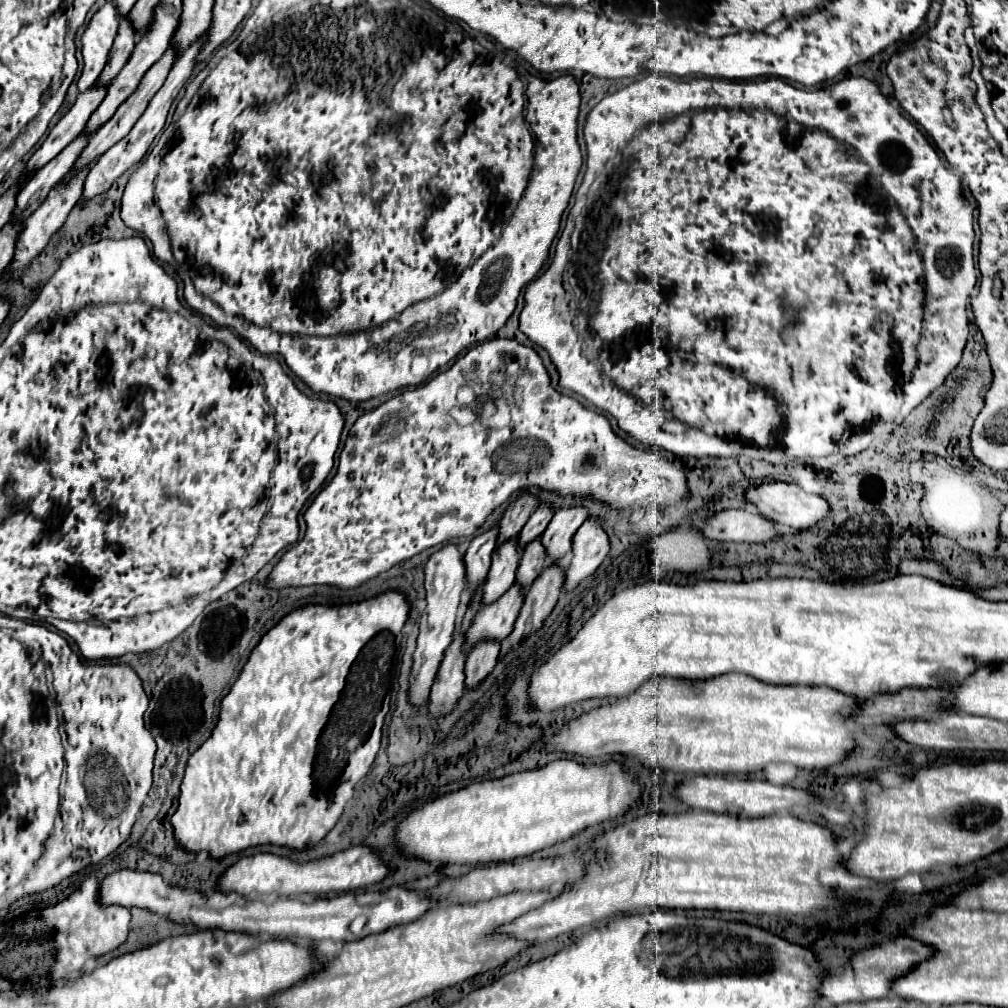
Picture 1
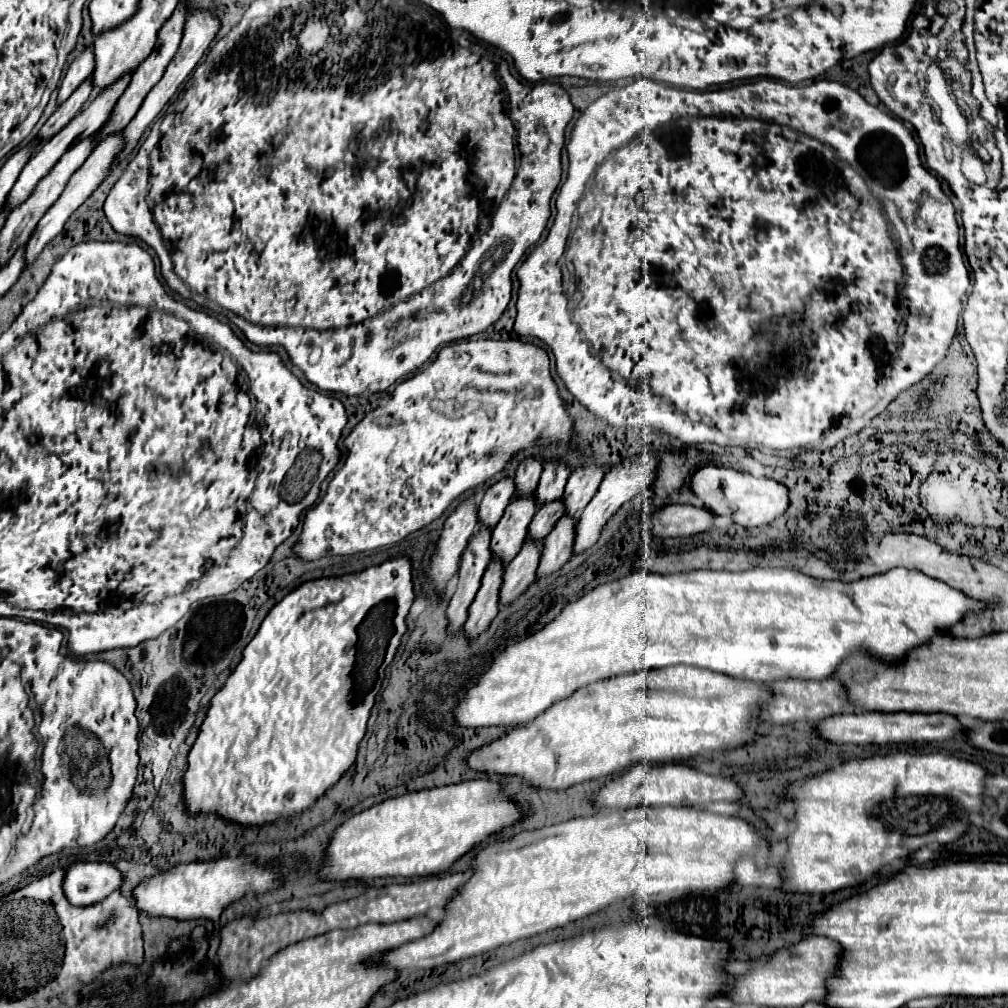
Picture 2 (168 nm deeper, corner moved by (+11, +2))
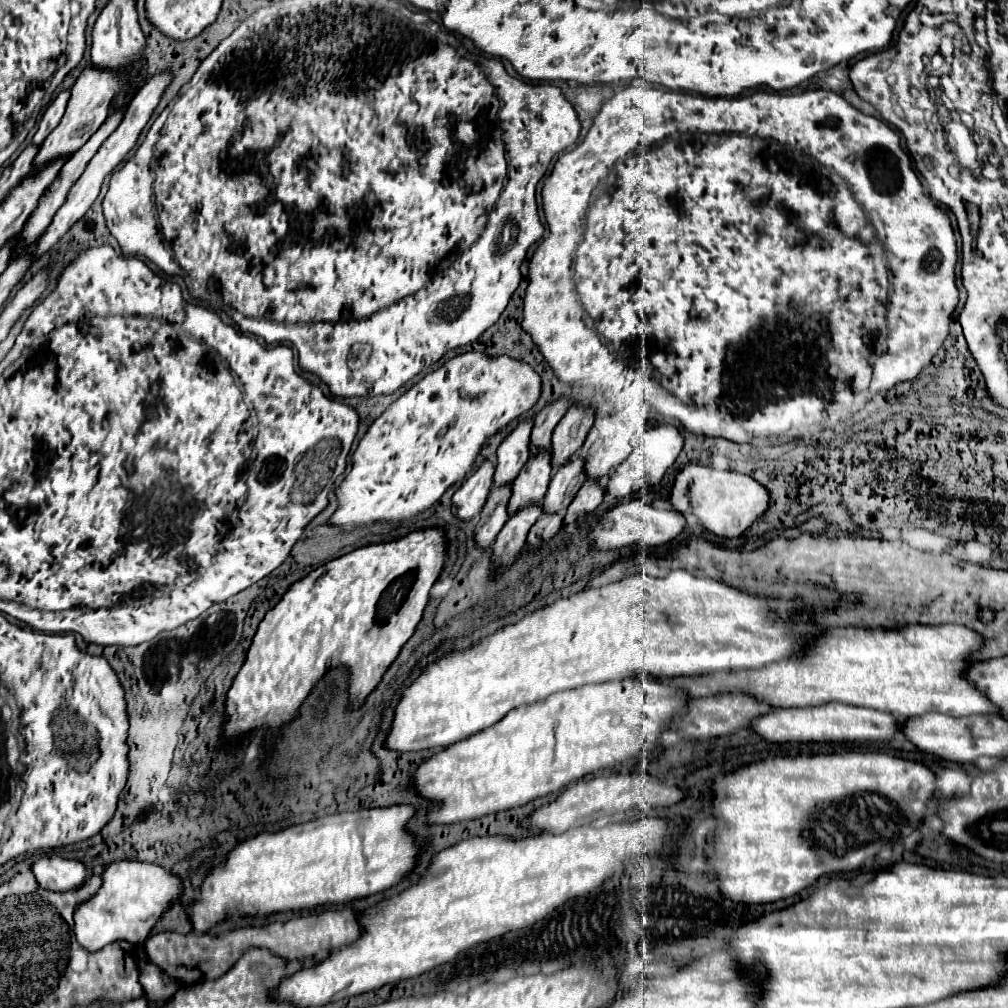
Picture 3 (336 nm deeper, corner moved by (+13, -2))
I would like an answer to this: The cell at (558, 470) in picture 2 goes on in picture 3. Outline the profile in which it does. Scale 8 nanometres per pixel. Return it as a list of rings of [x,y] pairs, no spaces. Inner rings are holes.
[[[576,403],[568,409],[568,413],[562,417],[562,421],[556,425],[554,435],[552,435],[552,465],[558,467],[564,461],[568,461],[568,457],[572,457],[572,453],[578,453],[578,449],[582,447],[590,427],[594,423],[594,409],[582,403]]]

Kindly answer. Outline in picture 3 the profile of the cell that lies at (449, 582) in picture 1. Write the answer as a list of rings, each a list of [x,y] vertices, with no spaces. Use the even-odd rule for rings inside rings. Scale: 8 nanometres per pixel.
[[[484,459],[484,463],[478,467],[474,475],[470,475],[452,495],[452,513],[460,519],[472,519],[478,515],[482,505],[486,503],[486,497],[490,489],[494,487],[494,469],[496,463],[490,459]]]

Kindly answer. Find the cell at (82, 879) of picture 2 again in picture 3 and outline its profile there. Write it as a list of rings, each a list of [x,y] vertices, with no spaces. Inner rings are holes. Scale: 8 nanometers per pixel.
[[[60,857],[38,859],[30,865],[30,871],[38,879],[38,885],[50,891],[76,889],[86,879],[86,867],[80,861],[68,861]]]

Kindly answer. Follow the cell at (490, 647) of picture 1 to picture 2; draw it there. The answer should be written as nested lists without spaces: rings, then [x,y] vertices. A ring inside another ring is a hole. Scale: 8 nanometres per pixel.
[[[492,561],[482,577],[482,585],[474,603],[468,609],[468,621],[464,623],[464,635],[468,641],[476,641],[498,615],[498,589],[502,585],[504,567]]]

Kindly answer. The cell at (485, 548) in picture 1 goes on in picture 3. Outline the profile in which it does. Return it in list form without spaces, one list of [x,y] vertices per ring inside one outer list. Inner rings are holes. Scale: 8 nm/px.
[[[528,415],[526,419],[520,419],[516,429],[500,443],[496,455],[498,455],[498,467],[494,473],[494,485],[506,485],[512,483],[524,463],[530,457],[530,433],[532,433],[534,419]]]

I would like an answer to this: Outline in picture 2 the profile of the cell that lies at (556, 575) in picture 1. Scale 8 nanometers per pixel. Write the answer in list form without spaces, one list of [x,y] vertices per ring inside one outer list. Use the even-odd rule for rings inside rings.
[[[562,517],[550,535],[544,539],[544,553],[540,555],[540,565],[536,569],[536,579],[548,577],[562,569],[564,563],[572,557],[572,543],[574,543],[574,525],[576,517]]]

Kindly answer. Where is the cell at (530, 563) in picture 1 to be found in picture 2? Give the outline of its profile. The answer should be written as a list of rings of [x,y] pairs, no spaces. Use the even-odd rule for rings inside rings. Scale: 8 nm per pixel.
[[[552,501],[540,507],[528,527],[528,537],[536,537],[536,541],[544,541],[544,537],[552,531],[552,525],[556,525],[562,513],[564,513],[562,501]]]

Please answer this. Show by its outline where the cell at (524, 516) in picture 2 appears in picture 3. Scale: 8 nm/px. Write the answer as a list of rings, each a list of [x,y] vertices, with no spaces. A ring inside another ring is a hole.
[[[536,451],[522,467],[522,473],[514,479],[514,493],[508,503],[508,513],[516,513],[522,505],[542,501],[552,477],[552,455],[550,451]]]

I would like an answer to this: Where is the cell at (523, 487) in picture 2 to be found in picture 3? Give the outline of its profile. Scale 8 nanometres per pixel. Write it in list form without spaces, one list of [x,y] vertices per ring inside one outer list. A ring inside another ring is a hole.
[[[560,397],[556,401],[550,401],[534,419],[534,429],[532,429],[532,453],[538,447],[546,449],[546,443],[552,439],[552,431],[558,425],[558,421],[566,415],[570,407],[570,399]]]

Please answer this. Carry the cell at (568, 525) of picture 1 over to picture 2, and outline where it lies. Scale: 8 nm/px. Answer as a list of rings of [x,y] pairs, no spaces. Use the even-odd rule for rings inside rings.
[[[584,467],[584,469],[576,469],[566,483],[562,501],[564,501],[564,515],[572,513],[578,515],[594,497],[594,493],[598,491],[598,485],[604,477],[604,469],[602,467]]]

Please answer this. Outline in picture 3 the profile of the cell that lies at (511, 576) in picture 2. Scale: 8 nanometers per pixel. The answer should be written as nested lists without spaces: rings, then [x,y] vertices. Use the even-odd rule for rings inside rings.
[[[546,513],[546,515],[542,515],[536,521],[536,525],[530,529],[528,543],[538,547],[544,539],[550,539],[562,527],[562,519],[564,519],[564,515],[560,515],[560,513]]]

